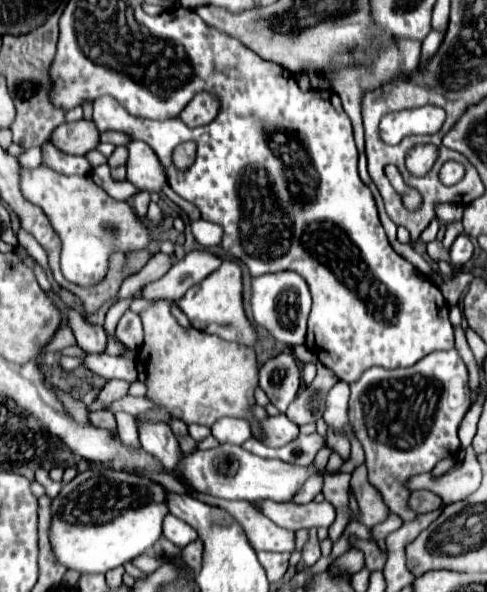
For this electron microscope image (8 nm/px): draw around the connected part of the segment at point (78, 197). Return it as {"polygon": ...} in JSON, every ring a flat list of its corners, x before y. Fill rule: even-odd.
{"polygon":[[48,167,20,169,20,187,22,195,42,207,48,215,52,227,62,239,62,275,78,285,94,285,106,275,108,255,112,251,130,251,142,249,158,237,158,231,142,225,132,207,124,201,114,201,102,187,98,187,90,177,68,177],[104,225,112,225,114,231,106,231]]}

